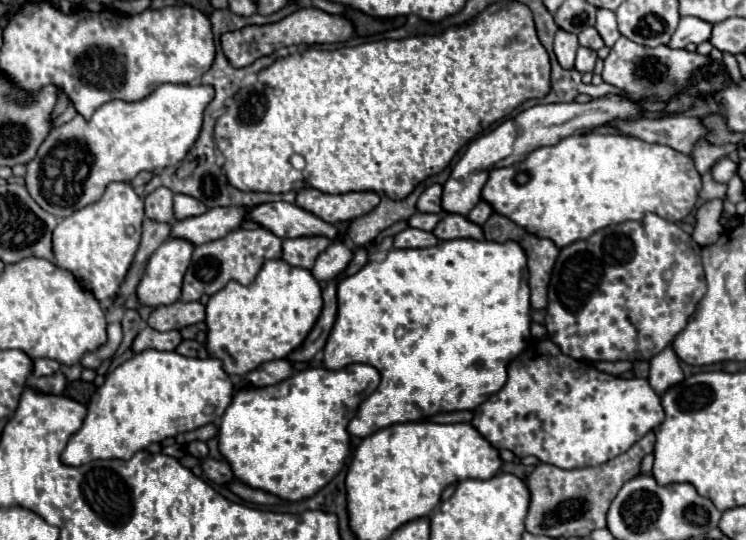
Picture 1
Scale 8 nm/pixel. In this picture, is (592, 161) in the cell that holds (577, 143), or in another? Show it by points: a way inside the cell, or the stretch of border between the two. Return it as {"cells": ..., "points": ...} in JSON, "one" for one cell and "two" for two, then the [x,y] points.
{"cells":"one","points":[[582,155],[593,158]]}

